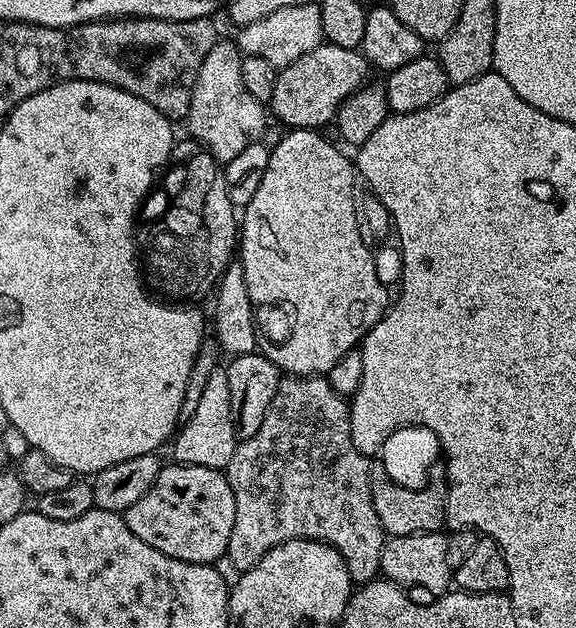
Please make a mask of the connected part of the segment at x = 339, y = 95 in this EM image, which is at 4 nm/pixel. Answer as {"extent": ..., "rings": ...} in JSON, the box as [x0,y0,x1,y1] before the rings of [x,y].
{"extent":[269,44,369,130],"rings":[[[324,44],[305,52],[301,60],[282,67],[273,87],[269,110],[284,122],[284,127],[296,130],[314,130],[330,123],[339,112],[339,106],[350,94],[357,92],[368,81],[369,63],[359,50],[337,48]]]}

